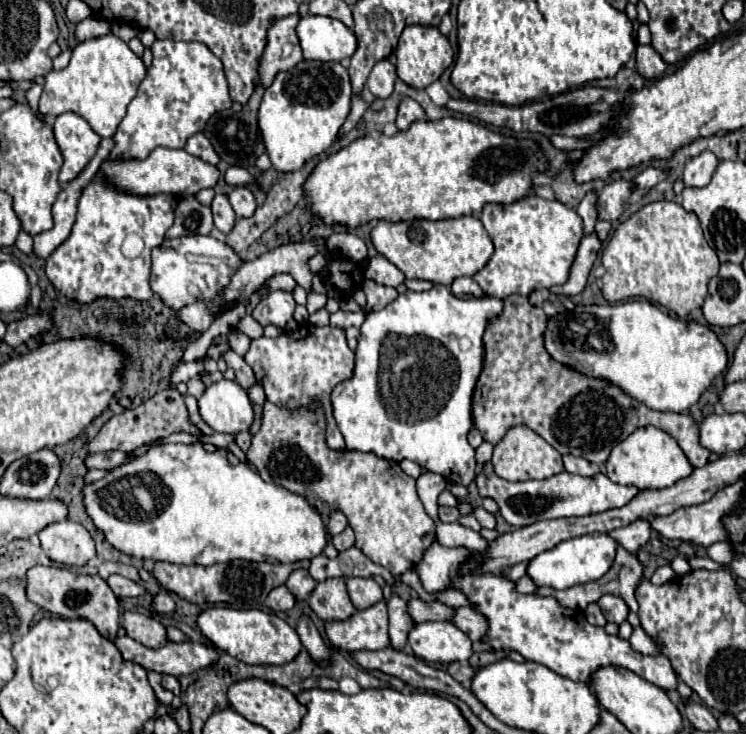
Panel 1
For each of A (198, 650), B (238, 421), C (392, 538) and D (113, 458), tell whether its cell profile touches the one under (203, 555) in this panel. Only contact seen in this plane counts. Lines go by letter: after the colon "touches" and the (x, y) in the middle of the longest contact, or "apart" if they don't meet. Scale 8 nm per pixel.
A: apart
B: apart
C: touches (281, 486)
D: touches (119, 466)

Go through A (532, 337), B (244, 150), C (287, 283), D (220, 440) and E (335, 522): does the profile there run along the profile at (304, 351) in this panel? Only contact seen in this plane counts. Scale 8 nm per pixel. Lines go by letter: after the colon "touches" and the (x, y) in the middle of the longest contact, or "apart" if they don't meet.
A: apart
B: apart
C: apart
D: apart
E: apart

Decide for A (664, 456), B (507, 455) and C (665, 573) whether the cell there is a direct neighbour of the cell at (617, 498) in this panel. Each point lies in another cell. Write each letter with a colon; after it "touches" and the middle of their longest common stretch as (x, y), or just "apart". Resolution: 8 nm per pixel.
A: touches (618, 482)
B: touches (522, 480)
C: apart

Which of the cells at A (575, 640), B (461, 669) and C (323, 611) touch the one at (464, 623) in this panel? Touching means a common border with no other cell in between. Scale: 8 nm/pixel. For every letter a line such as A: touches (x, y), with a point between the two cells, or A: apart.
A: touches (483, 616)
B: apart
C: apart

